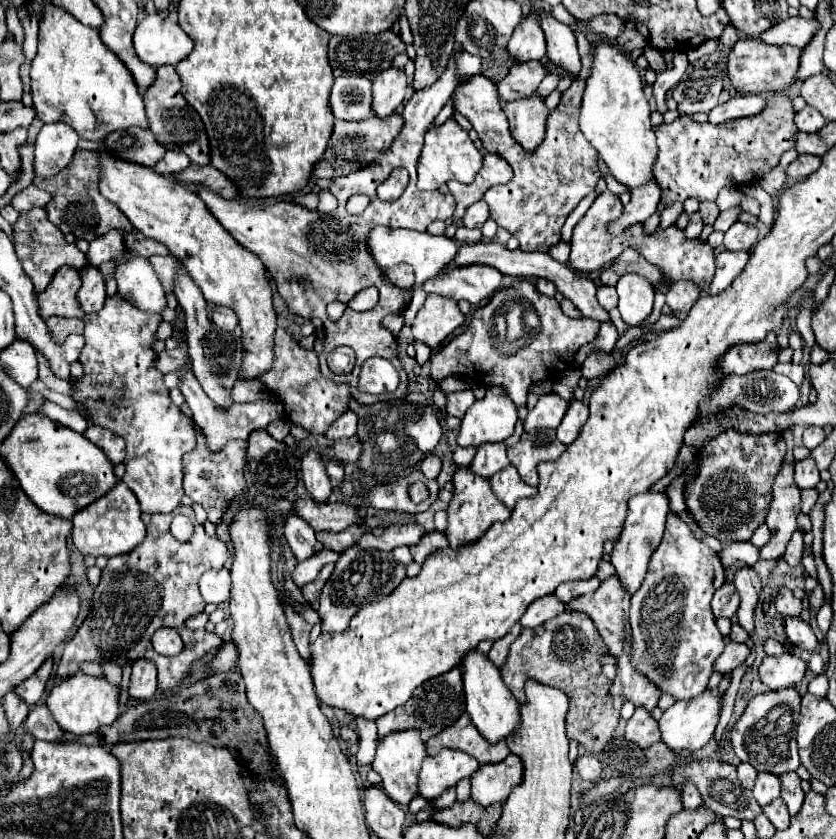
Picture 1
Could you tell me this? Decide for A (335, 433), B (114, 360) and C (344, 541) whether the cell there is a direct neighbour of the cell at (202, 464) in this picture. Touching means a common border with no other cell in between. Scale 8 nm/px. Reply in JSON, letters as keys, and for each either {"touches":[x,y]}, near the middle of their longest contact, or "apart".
{"A":"apart","B":{"touches":[183,464]},"C":"apart"}

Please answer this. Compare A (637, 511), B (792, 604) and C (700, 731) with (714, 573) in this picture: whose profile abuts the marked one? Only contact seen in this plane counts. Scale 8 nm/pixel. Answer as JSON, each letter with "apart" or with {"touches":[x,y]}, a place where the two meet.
{"A":{"touches":[652,554]},"B":"apart","C":{"touches":[693,697]}}

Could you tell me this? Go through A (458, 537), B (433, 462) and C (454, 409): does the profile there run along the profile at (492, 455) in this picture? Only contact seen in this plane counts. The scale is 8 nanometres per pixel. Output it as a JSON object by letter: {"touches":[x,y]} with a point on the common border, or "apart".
{"A":{"touches":[476,474]},"B":"apart","C":"apart"}

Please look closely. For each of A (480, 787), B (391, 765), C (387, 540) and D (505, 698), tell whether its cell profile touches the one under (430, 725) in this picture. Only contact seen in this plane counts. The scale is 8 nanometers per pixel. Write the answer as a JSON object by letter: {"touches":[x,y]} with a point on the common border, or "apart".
{"A":"apart","B":{"touches":[404,730]},"C":"apart","D":{"touches":[463,689]}}

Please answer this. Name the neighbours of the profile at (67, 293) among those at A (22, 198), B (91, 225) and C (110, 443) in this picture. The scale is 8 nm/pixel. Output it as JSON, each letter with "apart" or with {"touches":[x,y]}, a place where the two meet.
{"A":"apart","B":"apart","C":"apart"}

